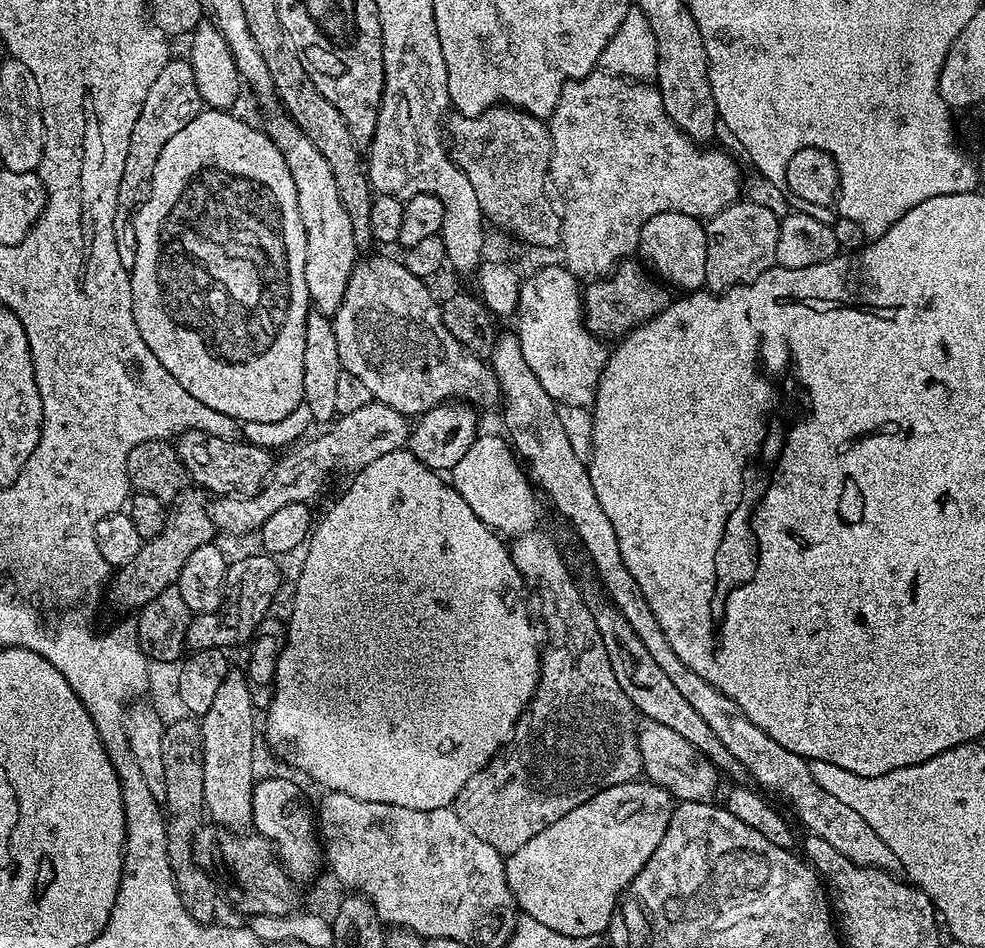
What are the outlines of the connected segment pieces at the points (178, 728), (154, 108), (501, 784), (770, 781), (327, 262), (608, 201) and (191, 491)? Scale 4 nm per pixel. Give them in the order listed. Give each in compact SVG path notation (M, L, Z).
M195 719L179 720L167 725L162 734L162 763L166 773L166 798L162 807L166 813L166 854L170 854L170 866L174 874L174 882L178 886L178 898L182 898L182 906L186 906L186 914L194 918L194 922L211 925L216 916L216 884L208 877L208 868L198 866L196 861L196 831L205 823L204 787L202 786L202 730Z
M169 58L166 66L162 66L162 74L150 86L146 93L146 102L142 102L142 114L138 114L138 122L134 122L134 134L130 134L130 150L126 150L126 166L122 170L122 182L118 182L118 206L114 210L114 246L118 246L118 258L122 258L122 266L132 269L136 257L136 235L132 221L138 209L150 198L150 186L154 182L154 166L158 166L166 142L186 126L202 110L202 101L198 94L198 82L194 82L194 70L187 59Z
M540 531L517 536L510 544L514 566L518 566L525 585L536 591L536 600L540 603L538 616L544 619L540 677L532 701L518 718L507 744L487 766L474 774L474 778L470 778L470 782L466 782L466 786L462 786L454 805L464 825L501 854L526 846L534 834L542 834L542 830L554 826L558 818L570 814L570 810L582 806L582 802L594 798L594 794L637 779L642 772L638 713L630 698L626 698L622 686L618 686L618 678L614 678L610 654L606 654L606 645L602 643L602 634L598 634L594 614L590 614L586 606L581 585L572 581L572 572L559 546Z
M515 331L497 335L496 345L490 357L490 367L500 383L500 393L505 402L504 424L508 427L507 439L510 441L515 455L521 461L528 460L527 467L530 476L538 485L541 493L548 492L552 504L572 523L572 528L580 538L581 544L592 558L592 564L600 575L599 583L607 594L610 602L619 609L620 613L634 626L634 634L642 638L642 646L650 650L654 662L674 682L675 688L694 706L694 711L710 725L710 730L746 766L749 777L761 784L759 787L765 793L777 792L784 800L792 803L800 824L811 835L826 838L838 854L846 854L850 862L867 868L880 868L884 872L895 873L900 868L898 858L894 858L894 850L874 834L874 829L866 823L866 818L858 814L850 806L846 806L834 794L826 794L818 782L810 775L810 766L804 757L786 750L786 746L778 746L774 738L766 730L754 726L742 710L738 710L738 702L726 698L722 690L710 686L706 678L694 674L674 650L670 650L670 642L666 642L666 634L662 634L662 626L658 626L658 618L650 610L642 590L638 590L638 582L634 582L634 574L626 570L626 562L622 562L622 554L618 550L618 534L614 534L614 526L610 526L610 518L606 518L606 510L602 510L602 502L598 502L598 494L594 494L594 485L590 482L588 465L585 460L578 458L566 439L562 422L558 418L557 401L546 390L542 390L542 382L538 374L530 366L524 353L524 347L516 337Z
M277 110L270 113L262 128L286 160L290 178L294 178L294 190L298 190L298 214L306 230L306 290L311 307L331 318L336 315L338 306L342 306L346 282L358 259L350 214L346 214L346 206L342 206L342 198L338 198L338 182L334 182L334 173L326 158L322 158L318 146L302 134L287 112Z
M603 70L594 71L580 80L569 80L558 98L558 106L552 111L550 131L552 134L552 161L548 164L550 184L553 189L557 188L560 191L560 196L564 199L564 208L562 204L564 225L562 226L562 238L560 239L560 248L562 253L564 252L562 263L578 278L606 276L616 269L617 264L629 259L638 249L639 235L642 234L642 228L656 214L662 214L664 211L677 211L678 214L711 218L726 206L735 204L741 199L742 182L740 186L740 168L736 165L735 160L737 157L716 146L701 146L697 141L687 136L681 128L674 126L674 122L668 117L662 106L662 94L656 89L655 83L637 82L623 76L614 76L611 72Z
M199 486L185 488L171 505L166 526L162 526L162 534L153 540L143 541L138 554L134 554L134 558L130 558L130 562L121 568L115 569L110 584L110 600L112 596L113 602L120 608L139 610L146 607L154 602L154 598L158 598L158 594L162 594L162 590L175 585L182 574L182 566L186 566L186 558L190 558L198 546L213 543L217 536L216 523L212 520L210 500L205 489Z

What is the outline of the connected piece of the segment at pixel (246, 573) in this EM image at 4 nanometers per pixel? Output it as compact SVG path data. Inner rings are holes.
M271 555L244 556L241 560L233 559L228 566L224 579L224 603L222 614L201 612L193 615L192 625L188 628L189 649L223 648L231 650L235 644L247 645L254 630L268 615L270 602L278 594L281 574L277 561ZM224 614L224 616L222 616Z

